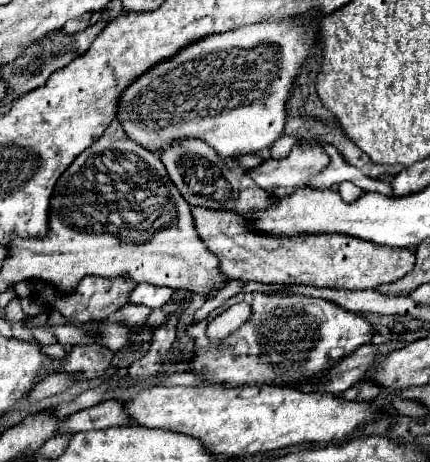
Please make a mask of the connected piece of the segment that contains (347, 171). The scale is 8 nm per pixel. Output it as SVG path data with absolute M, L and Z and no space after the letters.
M335 151L335 159L331 159L331 165L325 171L321 171L319 175L315 175L315 179L311 177L307 181L307 185L317 187L317 189L327 189L333 183L343 183L343 181L351 181L351 183L359 185L363 191L377 191L377 193L383 193L387 197L393 195L393 189L387 181L367 177L365 173L361 173L353 165L345 163L345 159L337 151Z

